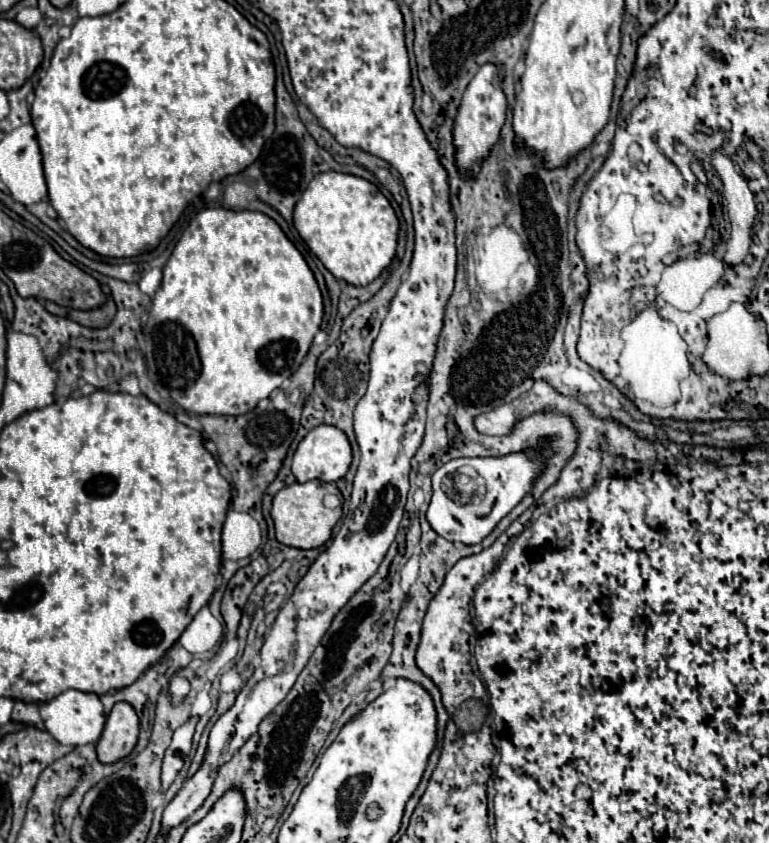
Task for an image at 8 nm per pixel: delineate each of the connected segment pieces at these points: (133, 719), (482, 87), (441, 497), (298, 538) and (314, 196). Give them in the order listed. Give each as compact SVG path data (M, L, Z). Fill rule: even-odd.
M116 702L96 746L98 760L112 764L126 758L138 742L138 732L140 720L134 708L128 702Z
M484 64L478 74L468 84L464 92L462 106L458 108L456 124L454 124L454 146L456 146L456 164L462 172L472 172L478 168L480 160L488 156L490 148L498 142L500 130L506 120L506 94L502 90L502 66L500 64Z
M526 450L502 458L458 458L444 464L432 476L434 496L426 512L432 530L442 538L448 538L450 542L462 542L466 546L480 544L496 528L496 524L524 498L524 494L530 490L530 484L534 484L534 480L538 478L538 472L542 472L542 468L546 466L548 454L550 450L546 452ZM440 480L442 480L441 486ZM448 482L451 492L446 492L443 488L443 484ZM480 486L486 489L482 498L478 498L480 490L477 488Z
M310 480L304 484L294 482L282 488L274 496L272 510L270 510L274 528L276 528L276 540L286 546L300 548L300 550L318 548L326 544L326 540L332 534L332 528L342 518L342 505L343 497L334 483Z
M322 172L314 176L314 180L308 184L304 196L294 208L294 226L302 240L310 246L310 250L320 258L320 262L338 280L344 280L354 286L370 284L392 262L396 254L396 240L400 228L396 212L390 206L388 198L372 182L342 172Z

